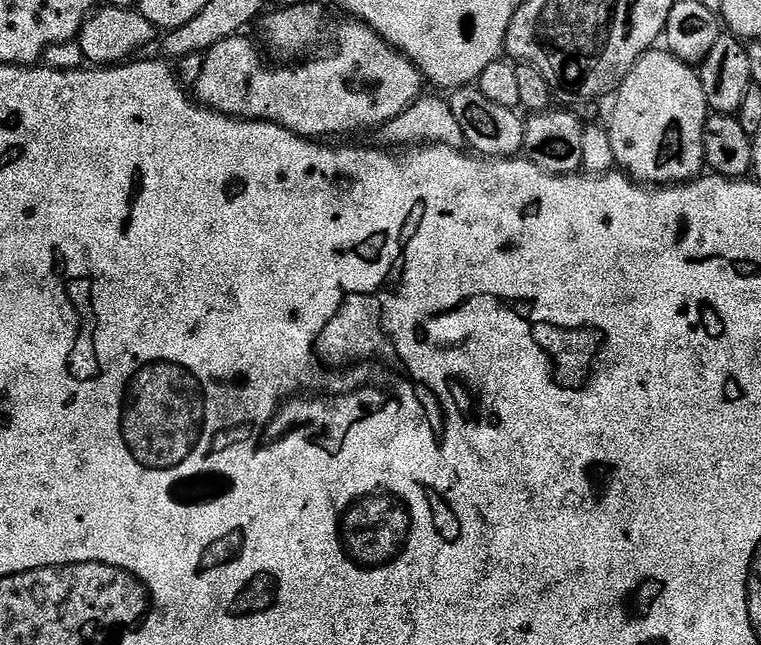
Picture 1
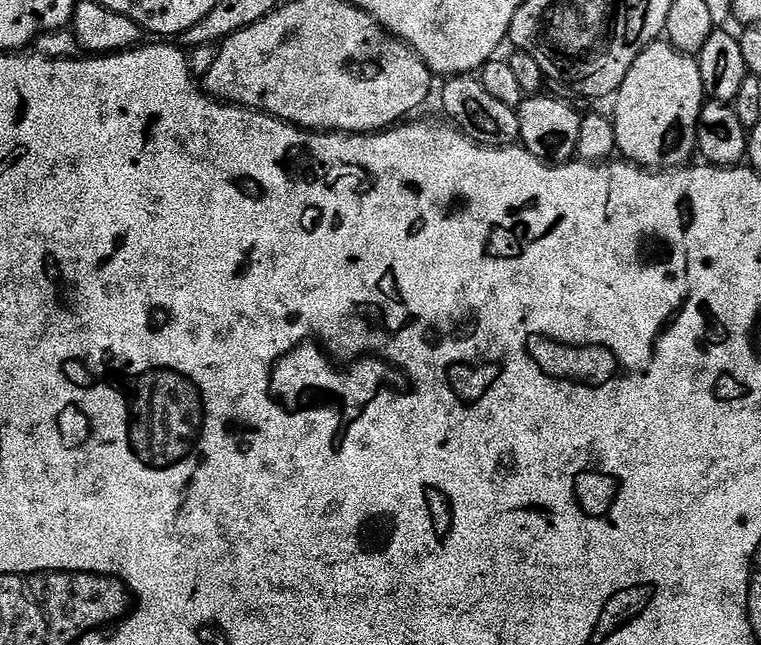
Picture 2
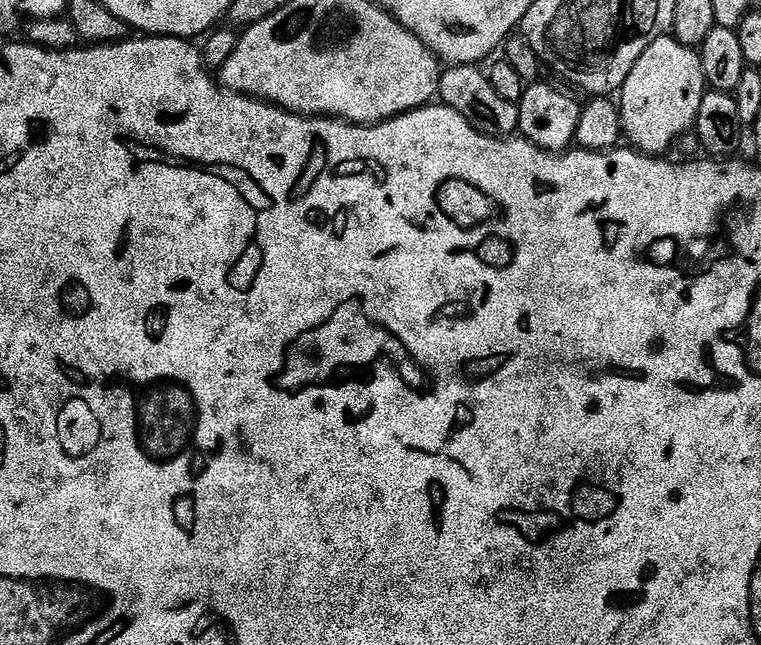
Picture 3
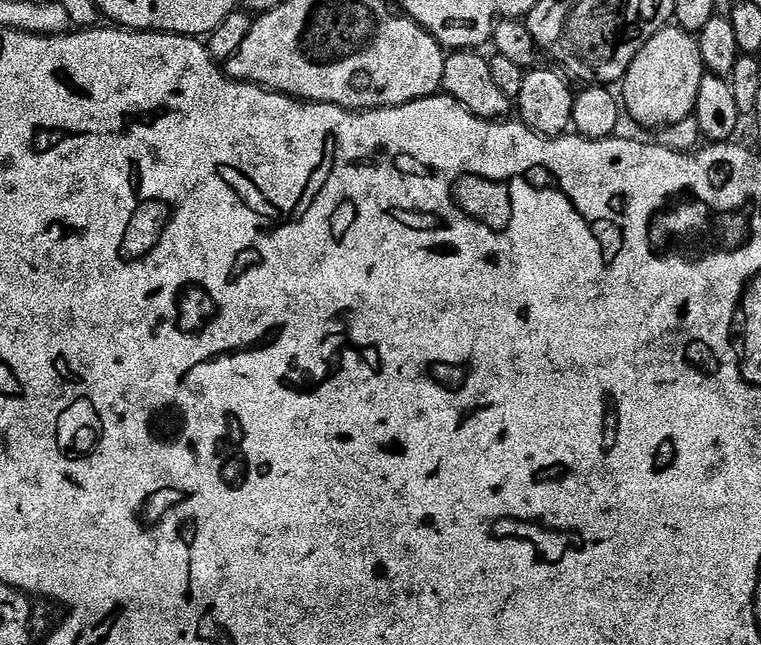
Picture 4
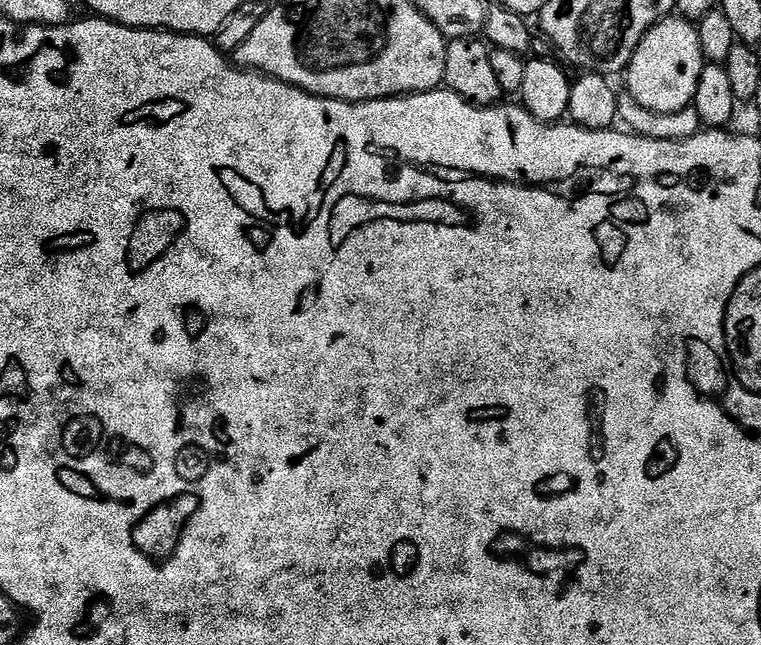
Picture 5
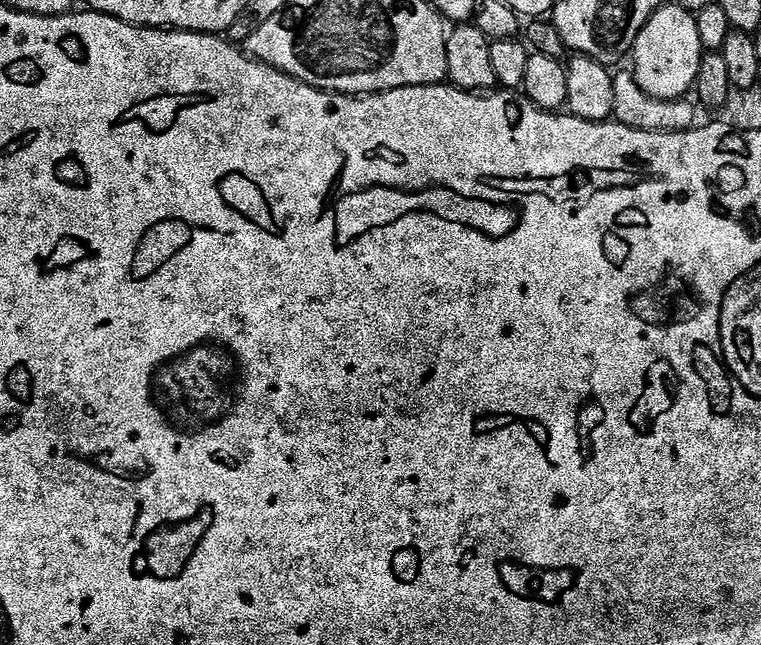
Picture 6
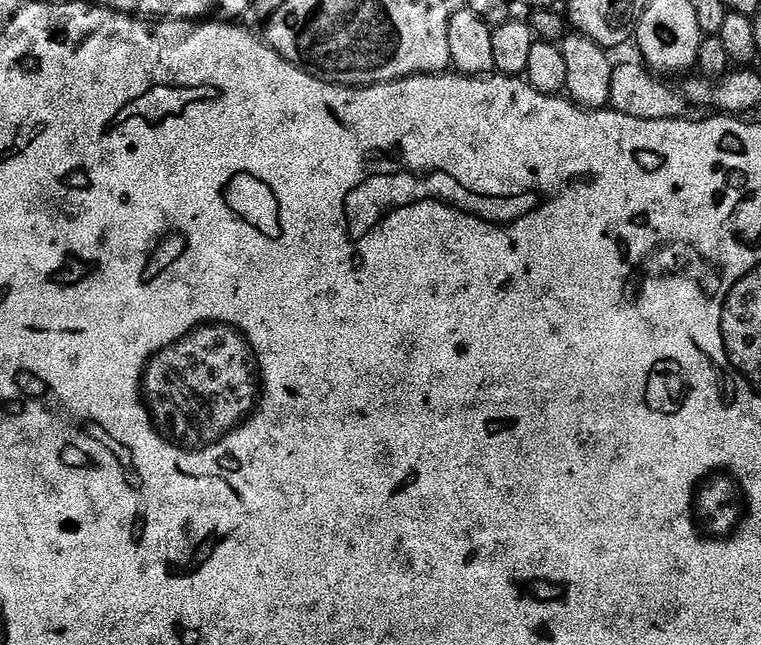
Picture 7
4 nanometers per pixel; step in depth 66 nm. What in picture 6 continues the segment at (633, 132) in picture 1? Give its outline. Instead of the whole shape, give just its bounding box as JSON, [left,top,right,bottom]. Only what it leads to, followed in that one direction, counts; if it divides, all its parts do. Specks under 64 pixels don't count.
[630,2,705,100]

